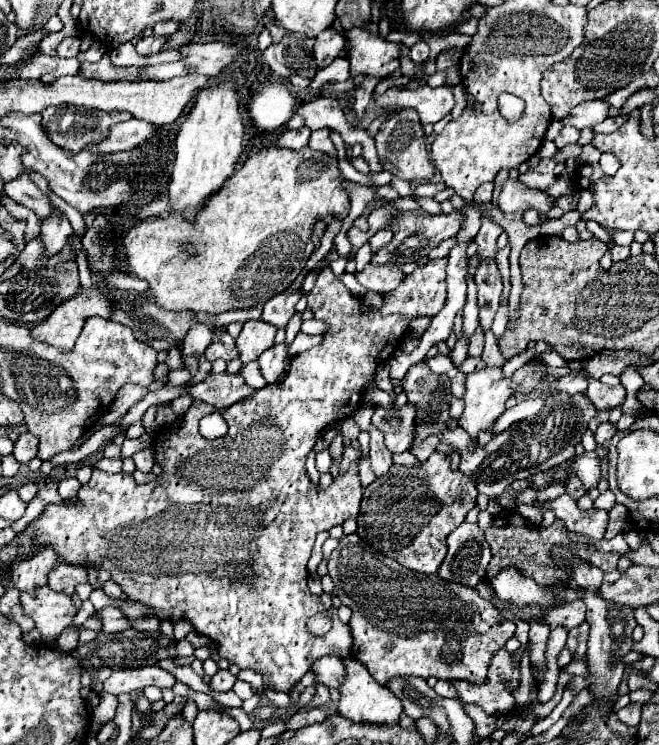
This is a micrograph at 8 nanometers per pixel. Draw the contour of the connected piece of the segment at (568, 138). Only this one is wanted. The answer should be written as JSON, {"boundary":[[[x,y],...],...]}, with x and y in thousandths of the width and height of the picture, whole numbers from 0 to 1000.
{"boundary":[[[854,169],[851,177],[848,177],[848,183],[839,191],[842,191],[845,199],[854,199],[857,193],[869,193],[876,185],[879,185],[879,174],[873,174],[866,169]]]}

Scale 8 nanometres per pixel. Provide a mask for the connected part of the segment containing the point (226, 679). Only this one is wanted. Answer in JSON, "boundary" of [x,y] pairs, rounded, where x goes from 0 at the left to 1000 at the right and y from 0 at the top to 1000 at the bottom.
{"boundary":[[[332,899],[323,910],[320,910],[320,923],[329,929],[344,929],[354,923],[354,918],[360,915],[360,910],[347,902],[347,899]]]}

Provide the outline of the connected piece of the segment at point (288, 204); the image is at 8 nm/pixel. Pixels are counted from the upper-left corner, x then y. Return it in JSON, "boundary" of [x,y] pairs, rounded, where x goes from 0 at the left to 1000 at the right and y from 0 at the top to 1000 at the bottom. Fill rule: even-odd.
{"boundary":[[[420,196],[399,199],[363,228],[357,228],[357,236],[341,244],[341,252],[329,258],[329,263],[314,268],[311,282],[299,287],[296,301],[281,298],[275,290],[253,290],[232,298],[211,298],[205,306],[199,306],[187,325],[193,336],[196,365],[226,379],[226,389],[217,392],[217,397],[235,400],[250,416],[332,421],[357,413],[396,411],[417,395],[436,389],[436,384],[445,381],[454,368],[460,368],[466,349],[478,336],[472,322],[478,298],[487,295],[499,301],[505,295],[520,295],[530,287],[530,260],[517,244],[499,242],[520,242],[508,207],[481,204],[469,196],[457,201]],[[287,322],[299,336],[296,344],[287,344],[278,333],[278,328]]]}

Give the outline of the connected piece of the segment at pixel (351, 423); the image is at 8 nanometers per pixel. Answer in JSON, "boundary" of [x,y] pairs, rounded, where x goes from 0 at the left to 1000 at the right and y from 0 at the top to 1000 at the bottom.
{"boundary":[[[536,561],[520,564],[514,574],[517,574],[517,583],[520,583],[524,588],[530,588],[530,591],[539,591],[539,588],[545,585],[545,580],[548,580],[548,574],[539,569],[539,564],[536,564]]]}

